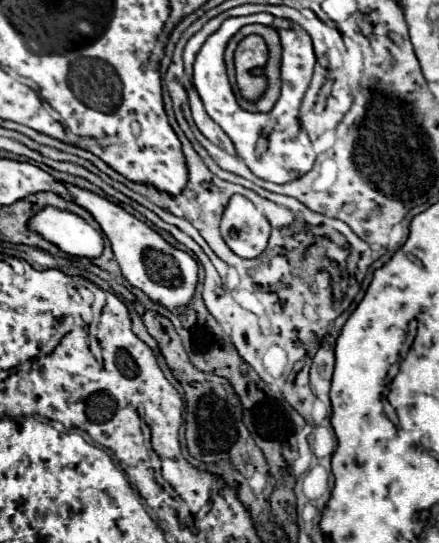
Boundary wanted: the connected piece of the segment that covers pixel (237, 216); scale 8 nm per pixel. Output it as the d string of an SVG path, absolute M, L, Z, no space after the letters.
M234 194L224 210L220 232L234 254L256 258L268 244L270 224L248 198Z

